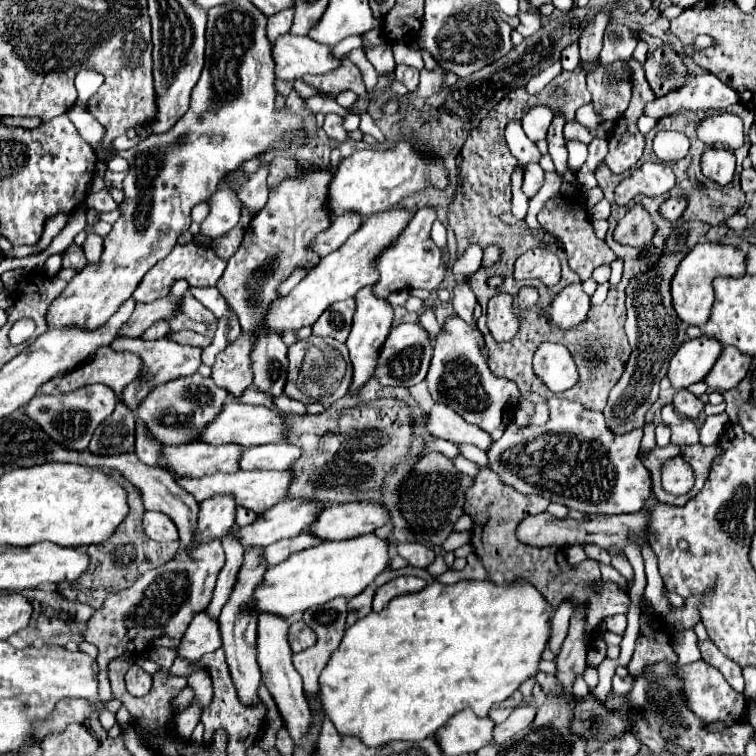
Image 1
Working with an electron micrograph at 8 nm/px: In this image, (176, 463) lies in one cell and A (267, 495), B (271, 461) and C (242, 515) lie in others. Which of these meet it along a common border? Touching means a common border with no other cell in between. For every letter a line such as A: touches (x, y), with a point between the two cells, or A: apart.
A: touches (211, 474)
B: touches (240, 459)
C: apart

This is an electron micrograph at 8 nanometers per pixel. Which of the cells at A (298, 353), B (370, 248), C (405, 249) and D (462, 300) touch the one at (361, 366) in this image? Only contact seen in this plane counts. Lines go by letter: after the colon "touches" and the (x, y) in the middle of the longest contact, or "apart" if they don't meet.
A: touches (351, 365)
B: touches (362, 289)
C: touches (377, 294)
D: apart

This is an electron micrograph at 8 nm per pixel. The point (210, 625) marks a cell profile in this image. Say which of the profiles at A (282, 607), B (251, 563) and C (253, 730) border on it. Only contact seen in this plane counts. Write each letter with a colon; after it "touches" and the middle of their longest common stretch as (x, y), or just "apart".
A: apart
B: touches (220, 633)
C: touches (200, 657)

